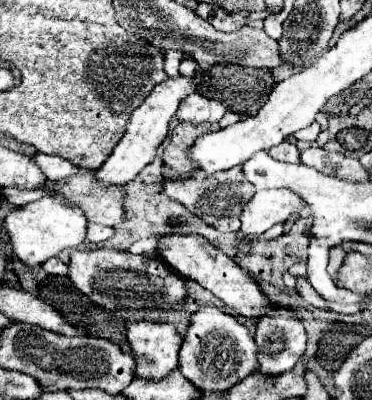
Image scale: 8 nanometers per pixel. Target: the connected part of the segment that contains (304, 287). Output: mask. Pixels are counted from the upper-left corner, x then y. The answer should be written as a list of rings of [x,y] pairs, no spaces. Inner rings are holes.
[[[297,277],[296,281],[299,294],[309,303],[309,305],[313,308],[329,310],[327,302],[315,292],[306,279]]]

